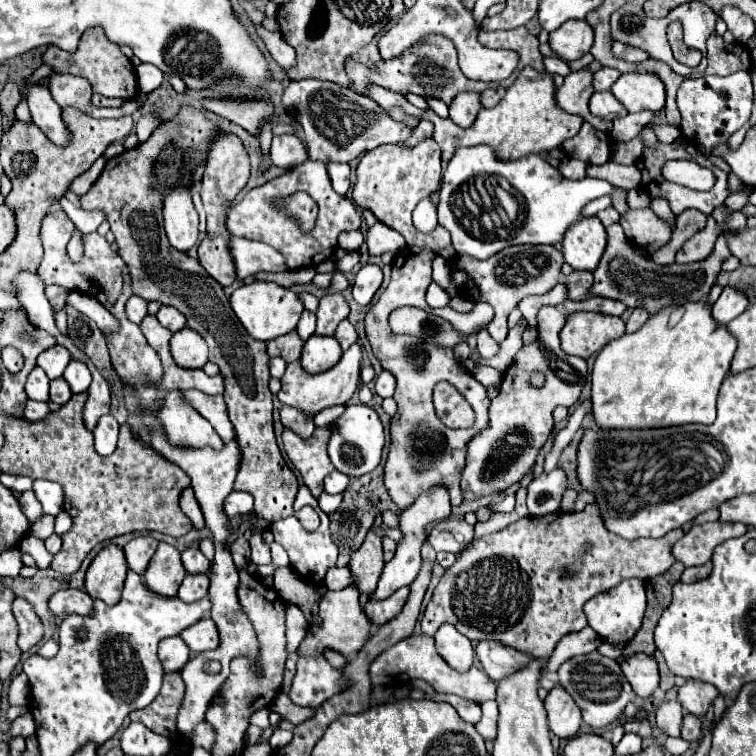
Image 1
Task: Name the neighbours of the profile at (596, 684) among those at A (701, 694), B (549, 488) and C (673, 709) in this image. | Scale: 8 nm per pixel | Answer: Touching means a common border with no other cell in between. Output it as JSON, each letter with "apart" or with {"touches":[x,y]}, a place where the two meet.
{"A":"apart","B":"apart","C":"apart"}

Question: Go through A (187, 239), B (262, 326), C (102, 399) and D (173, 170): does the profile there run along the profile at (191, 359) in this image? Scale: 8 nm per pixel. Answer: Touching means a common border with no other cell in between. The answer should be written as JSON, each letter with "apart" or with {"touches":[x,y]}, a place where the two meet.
{"A":"apart","B":"apart","C":"apart","D":{"touches":[200,336]}}

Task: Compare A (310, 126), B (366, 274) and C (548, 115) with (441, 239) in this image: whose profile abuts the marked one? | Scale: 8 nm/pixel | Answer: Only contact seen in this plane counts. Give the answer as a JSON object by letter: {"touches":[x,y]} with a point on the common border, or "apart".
{"A":{"touches":[379,146]},"B":"apart","C":{"touches":[438,146]}}

